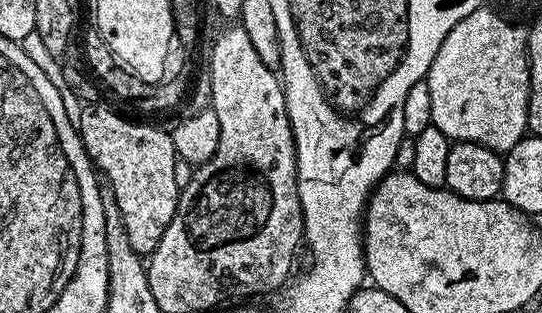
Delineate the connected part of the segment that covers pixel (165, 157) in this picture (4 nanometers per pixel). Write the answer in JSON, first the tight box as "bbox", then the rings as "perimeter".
{"bbox":[77,102,181,254],"perimeter":[[[103,102],[84,103],[81,110],[81,122],[77,125],[79,136],[87,151],[87,159],[96,169],[104,172],[105,182],[113,190],[121,218],[124,220],[125,231],[129,234],[129,243],[135,252],[150,254],[161,242],[161,234],[173,222],[173,214],[177,210],[177,202],[181,189],[173,178],[173,164],[176,158],[175,147],[171,141],[170,131],[162,132],[151,124],[134,124],[123,116],[118,116]]]}

